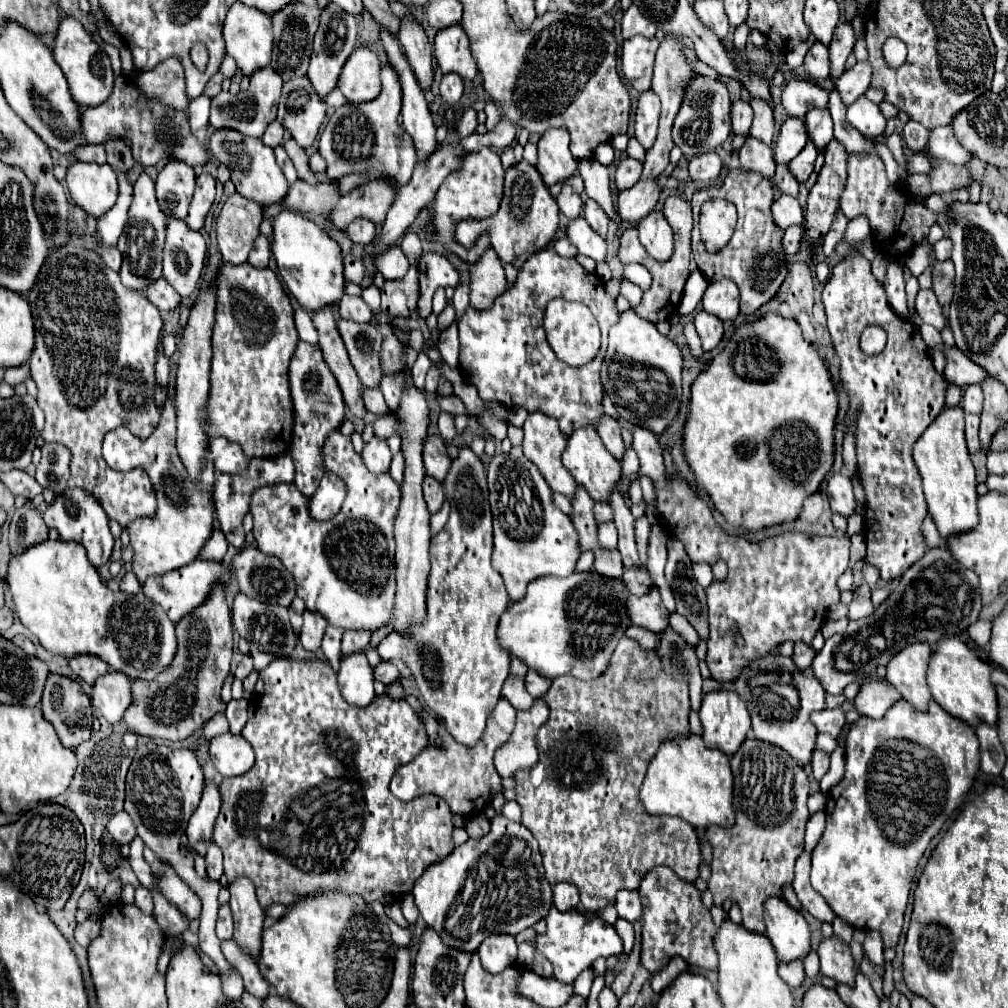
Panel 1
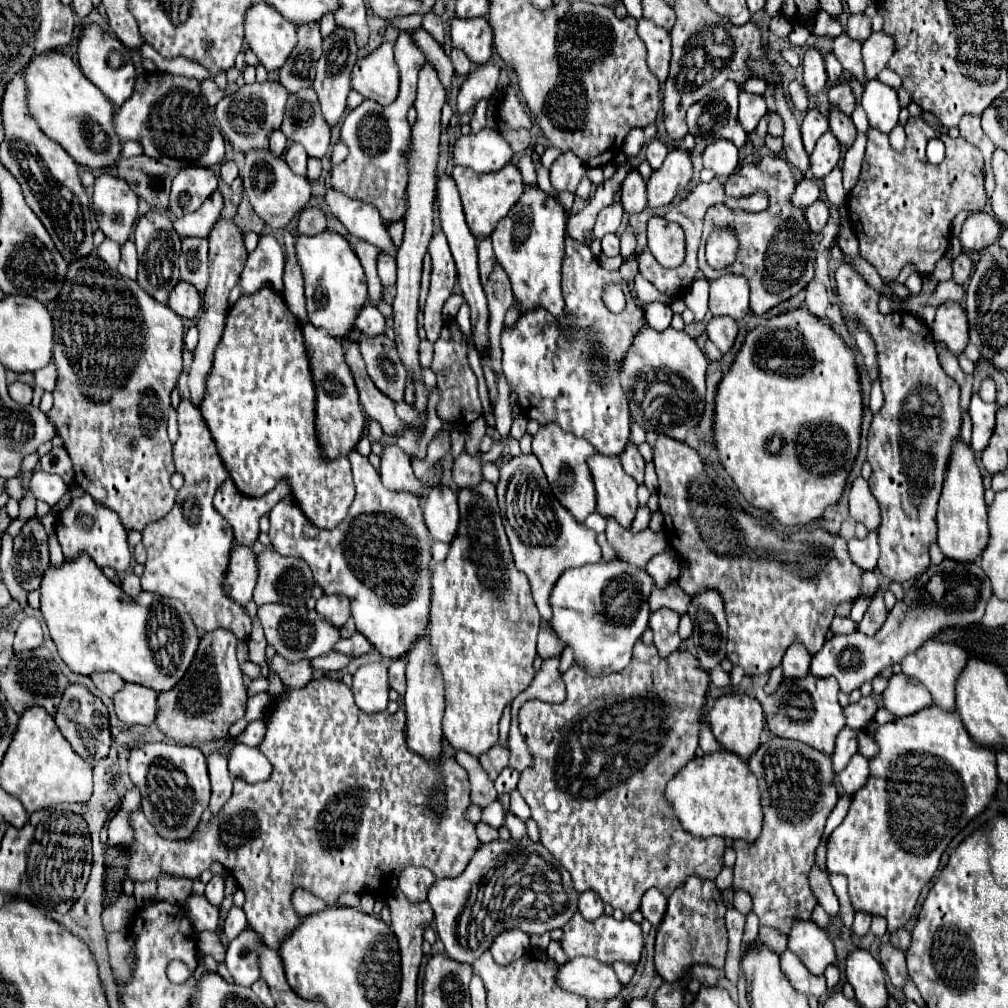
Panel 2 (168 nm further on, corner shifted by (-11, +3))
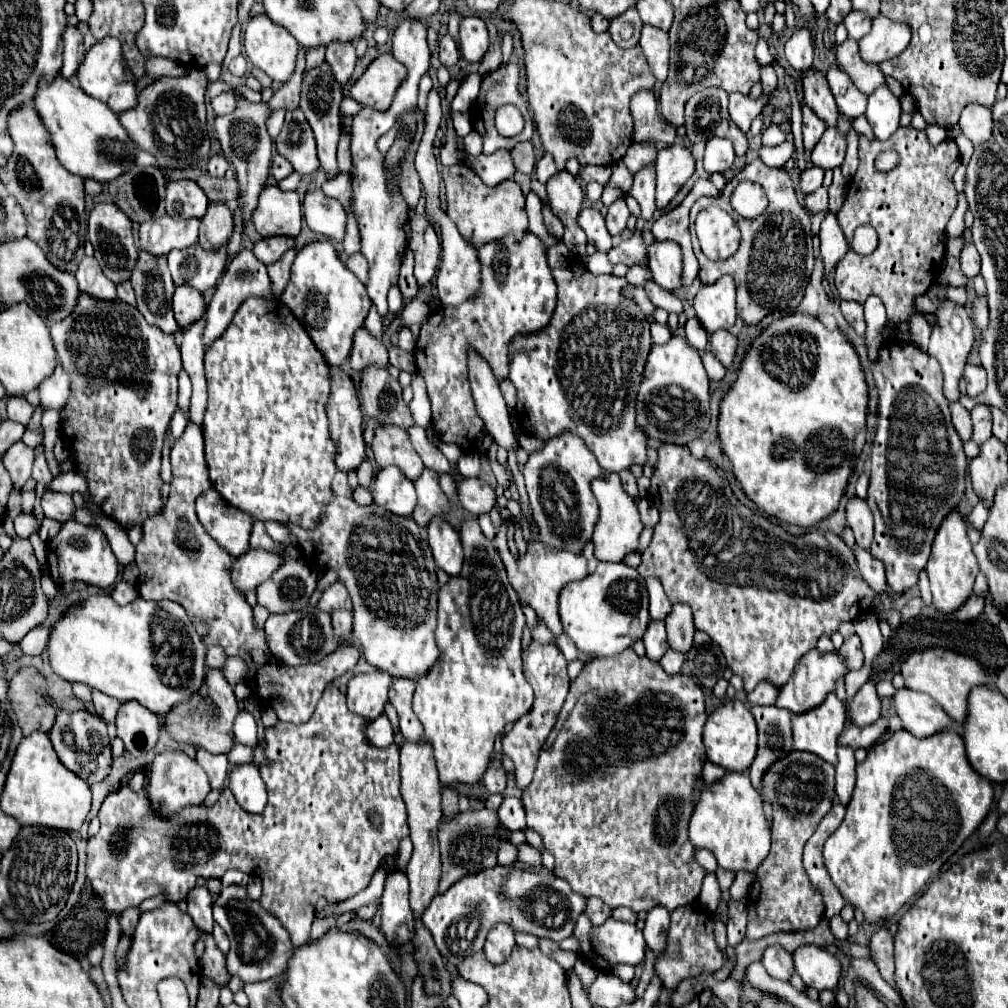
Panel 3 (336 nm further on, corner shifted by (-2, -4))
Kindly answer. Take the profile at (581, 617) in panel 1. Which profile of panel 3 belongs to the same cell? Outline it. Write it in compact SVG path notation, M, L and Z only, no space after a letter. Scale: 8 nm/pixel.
M602 562L594 574L570 582L560 590L558 614L564 634L572 638L580 652L592 658L614 658L640 640L650 622L644 578L624 562Z

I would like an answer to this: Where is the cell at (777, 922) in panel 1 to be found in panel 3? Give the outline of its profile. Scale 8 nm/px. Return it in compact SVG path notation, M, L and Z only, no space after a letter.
M814 944L796 948L792 956L794 956L796 972L806 986L812 986L816 990L836 988L840 978L840 962L836 956Z

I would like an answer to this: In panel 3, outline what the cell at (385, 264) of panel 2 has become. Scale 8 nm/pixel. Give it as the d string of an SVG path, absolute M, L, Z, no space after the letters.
M358 252L358 254L352 254L348 260L346 260L346 266L358 276L358 280L362 284L368 282L368 260Z

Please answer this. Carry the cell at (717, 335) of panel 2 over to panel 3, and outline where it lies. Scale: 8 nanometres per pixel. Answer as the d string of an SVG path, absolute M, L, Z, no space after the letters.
M718 330L710 336L710 352L726 366L732 366L734 360L734 352L736 352L736 336L732 336L728 330Z

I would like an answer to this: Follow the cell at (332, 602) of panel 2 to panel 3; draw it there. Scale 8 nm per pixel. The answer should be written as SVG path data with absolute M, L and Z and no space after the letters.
M334 582L320 598L318 602L318 608L326 614L332 614L334 610L352 610L352 602L350 602L350 596L344 588L342 582Z

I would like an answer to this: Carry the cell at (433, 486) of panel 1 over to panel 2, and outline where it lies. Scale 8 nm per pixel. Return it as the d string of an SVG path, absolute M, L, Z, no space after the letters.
M435 487L425 499L423 507L425 523L435 541L451 543L459 527L459 507L457 497L449 487Z

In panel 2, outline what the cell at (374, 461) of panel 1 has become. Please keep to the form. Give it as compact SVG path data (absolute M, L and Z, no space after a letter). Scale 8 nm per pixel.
M385 445L385 453L381 455L381 483L389 491L405 491L411 495L419 495L423 483L415 477L411 469L411 457L403 453L397 445Z

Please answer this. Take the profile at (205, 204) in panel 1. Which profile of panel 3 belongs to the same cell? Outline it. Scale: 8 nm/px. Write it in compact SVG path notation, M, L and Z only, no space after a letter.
M170 216L152 218L140 226L140 248L154 256L166 256L174 248L188 248L198 242L200 220L174 220Z

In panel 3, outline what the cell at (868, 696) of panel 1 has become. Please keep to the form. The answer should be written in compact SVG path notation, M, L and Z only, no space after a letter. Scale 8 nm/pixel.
M900 688L896 690L892 702L904 728L918 738L932 736L946 728L952 728L958 734L962 734L962 728L956 722L952 722L928 694L910 688Z

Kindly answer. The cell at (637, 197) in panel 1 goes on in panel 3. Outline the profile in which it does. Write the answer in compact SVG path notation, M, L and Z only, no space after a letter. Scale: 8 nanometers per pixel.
M672 144L658 150L656 158L656 206L666 208L676 192L686 184L694 172L694 156L690 148Z

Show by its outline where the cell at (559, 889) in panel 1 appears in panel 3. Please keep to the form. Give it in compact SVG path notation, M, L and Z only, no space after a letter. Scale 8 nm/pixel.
M590 896L590 898L588 898L584 914L590 918L592 926L600 926L600 924L604 924L604 922L610 918L610 912L612 912L612 908L604 906L604 902L602 902L600 898L596 898L596 896Z

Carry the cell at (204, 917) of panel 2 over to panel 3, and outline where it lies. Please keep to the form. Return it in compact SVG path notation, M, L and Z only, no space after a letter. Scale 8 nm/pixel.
M198 930L198 934L200 934L200 940L204 940L204 944L206 944L204 956L200 958L202 974L208 976L208 978L212 978L220 986L226 984L230 980L230 976L228 976L228 970L226 970L226 958L224 958L224 954L216 946L216 942L214 942L214 938L212 938L210 932Z

